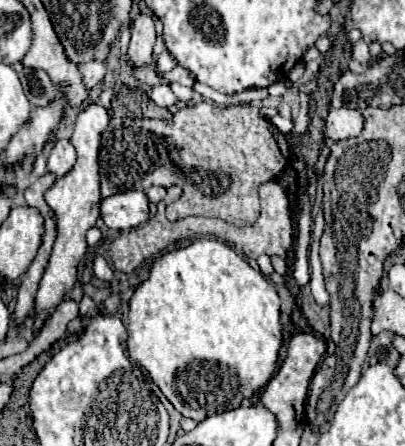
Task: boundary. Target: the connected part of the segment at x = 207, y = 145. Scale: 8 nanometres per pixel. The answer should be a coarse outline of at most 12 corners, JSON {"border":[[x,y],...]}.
{"border":[[256,106],[110,118],[102,196],[180,186],[168,218],[258,218],[290,156]]}

